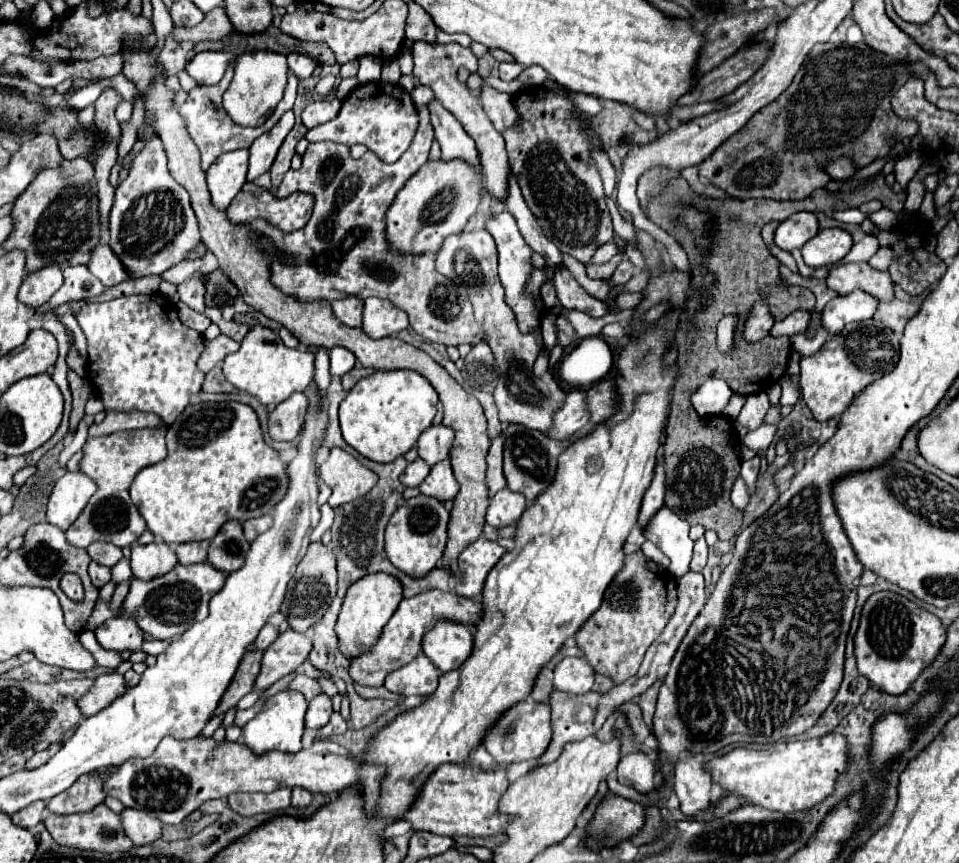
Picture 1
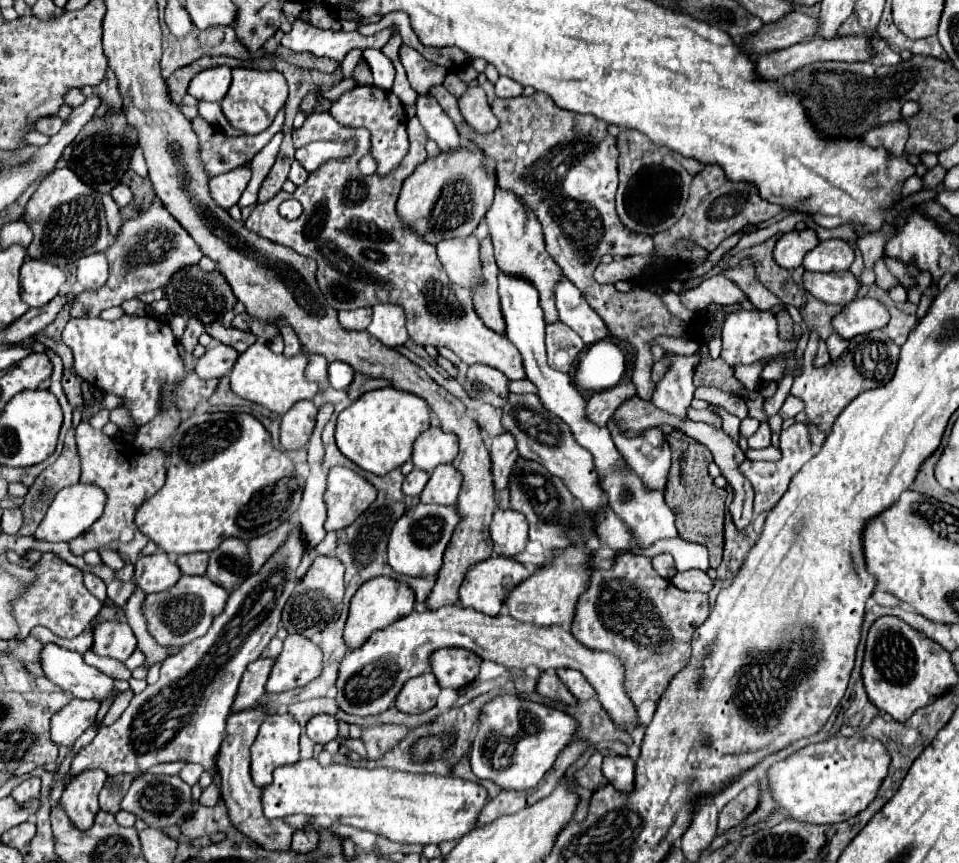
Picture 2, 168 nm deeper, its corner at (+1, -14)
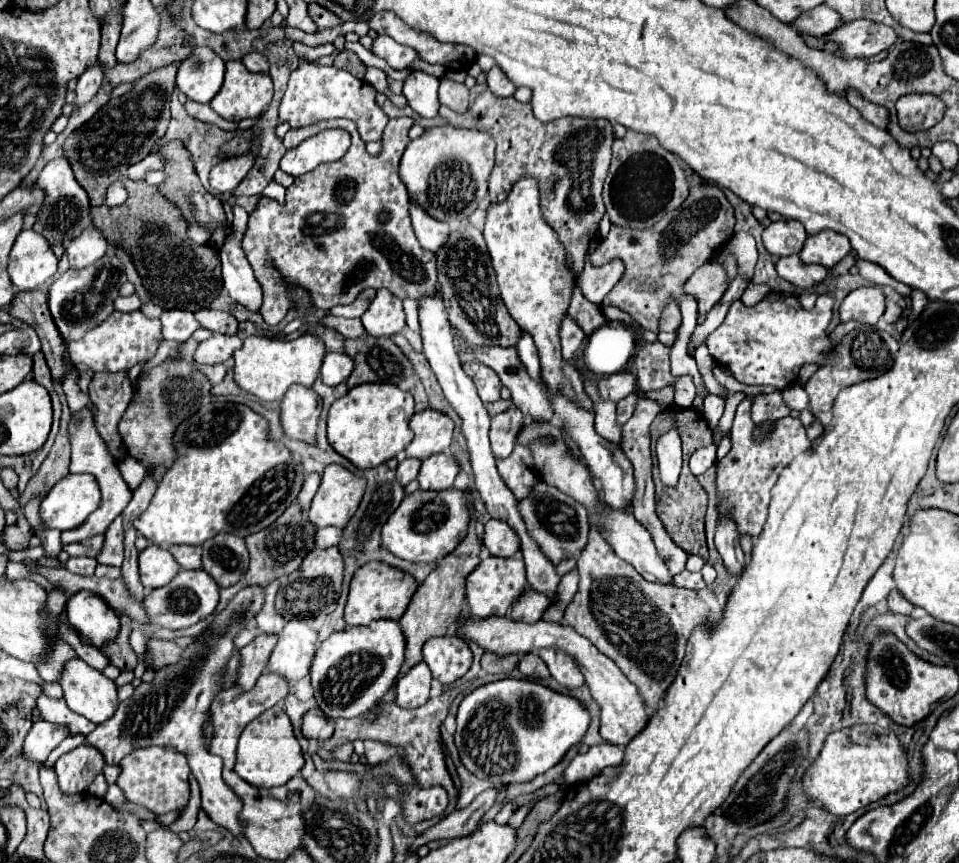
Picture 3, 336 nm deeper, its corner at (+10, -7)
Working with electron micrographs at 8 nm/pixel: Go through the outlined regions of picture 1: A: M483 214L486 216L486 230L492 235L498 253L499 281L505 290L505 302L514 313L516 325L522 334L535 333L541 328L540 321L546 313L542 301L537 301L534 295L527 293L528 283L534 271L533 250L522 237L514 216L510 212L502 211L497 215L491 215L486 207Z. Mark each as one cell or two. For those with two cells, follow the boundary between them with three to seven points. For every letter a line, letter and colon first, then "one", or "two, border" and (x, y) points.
A: one

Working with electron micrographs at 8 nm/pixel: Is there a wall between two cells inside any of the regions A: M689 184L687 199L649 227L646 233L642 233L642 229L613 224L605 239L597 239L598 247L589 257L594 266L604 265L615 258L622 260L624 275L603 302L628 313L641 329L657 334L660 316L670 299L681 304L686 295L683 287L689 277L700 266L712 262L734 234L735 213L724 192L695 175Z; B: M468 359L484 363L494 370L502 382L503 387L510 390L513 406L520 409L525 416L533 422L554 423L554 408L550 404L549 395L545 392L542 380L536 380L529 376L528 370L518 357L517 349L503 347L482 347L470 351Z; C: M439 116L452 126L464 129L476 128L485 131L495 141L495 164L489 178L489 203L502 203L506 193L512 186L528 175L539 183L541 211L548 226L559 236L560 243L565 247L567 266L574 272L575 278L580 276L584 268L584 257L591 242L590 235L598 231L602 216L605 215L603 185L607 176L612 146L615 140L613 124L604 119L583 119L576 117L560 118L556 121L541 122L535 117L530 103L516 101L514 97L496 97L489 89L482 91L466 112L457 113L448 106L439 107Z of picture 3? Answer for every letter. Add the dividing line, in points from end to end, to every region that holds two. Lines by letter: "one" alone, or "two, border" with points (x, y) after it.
A: one
B: one
C: one

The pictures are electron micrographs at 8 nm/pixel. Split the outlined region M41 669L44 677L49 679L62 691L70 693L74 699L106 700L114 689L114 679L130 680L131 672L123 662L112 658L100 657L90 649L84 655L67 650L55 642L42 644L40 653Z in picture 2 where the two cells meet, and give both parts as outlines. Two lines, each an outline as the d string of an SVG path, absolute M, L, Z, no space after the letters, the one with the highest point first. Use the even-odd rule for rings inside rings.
M55 642L42 644L40 653L41 669L62 691L74 699L106 700L114 689L114 679L89 666L83 655L67 650Z
M90 649L83 655L83 659L89 666L98 668L100 672L109 676L111 679L130 680L132 678L131 672L126 668L123 662L114 660L112 658L100 657L94 654Z

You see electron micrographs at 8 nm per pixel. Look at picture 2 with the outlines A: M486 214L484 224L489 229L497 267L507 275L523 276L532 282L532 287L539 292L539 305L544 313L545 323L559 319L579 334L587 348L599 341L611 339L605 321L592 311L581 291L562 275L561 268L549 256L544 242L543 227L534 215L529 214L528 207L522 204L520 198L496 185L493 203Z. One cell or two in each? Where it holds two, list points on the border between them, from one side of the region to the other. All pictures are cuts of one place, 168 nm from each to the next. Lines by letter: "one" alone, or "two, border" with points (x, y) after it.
A: two, border (562, 275), (557, 280), (553, 289), (553, 298), (558, 318)

